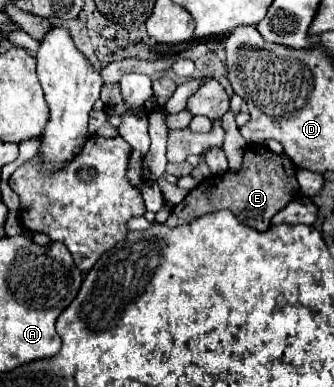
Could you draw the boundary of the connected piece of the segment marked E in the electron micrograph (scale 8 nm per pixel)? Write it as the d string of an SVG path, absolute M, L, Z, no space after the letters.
M248 145L244 155L244 167L238 173L214 175L202 181L194 191L190 191L180 205L172 207L172 213L166 221L168 227L178 227L190 223L206 213L214 213L220 209L230 209L240 223L250 225L256 231L266 231L270 227L270 219L284 209L296 195L300 187L296 181L296 167L288 155L272 153L264 145Z

